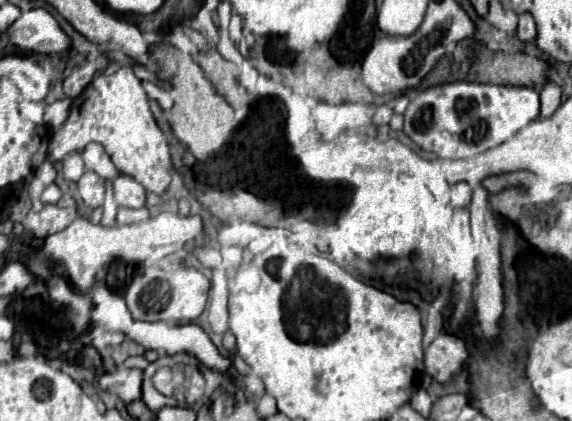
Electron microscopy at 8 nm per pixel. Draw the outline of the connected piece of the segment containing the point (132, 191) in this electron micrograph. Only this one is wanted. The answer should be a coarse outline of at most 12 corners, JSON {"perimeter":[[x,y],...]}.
{"perimeter":[[131,176],[113,180],[119,206],[145,206],[145,188]]}

